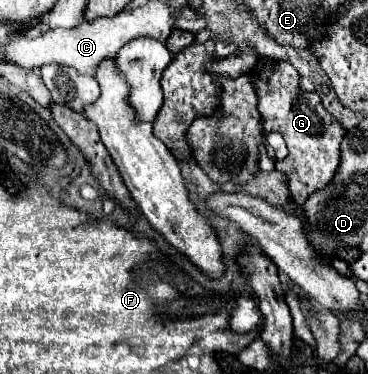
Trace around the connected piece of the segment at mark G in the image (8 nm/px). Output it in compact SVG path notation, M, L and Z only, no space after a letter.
M277 60L274 68L255 69L254 84L258 94L258 110L264 118L264 132L280 132L288 146L288 156L276 162L276 168L288 176L290 194L298 206L310 198L310 194L324 190L338 172L340 166L340 142L346 134L342 124L322 106L318 94L300 92L298 71L284 60Z

